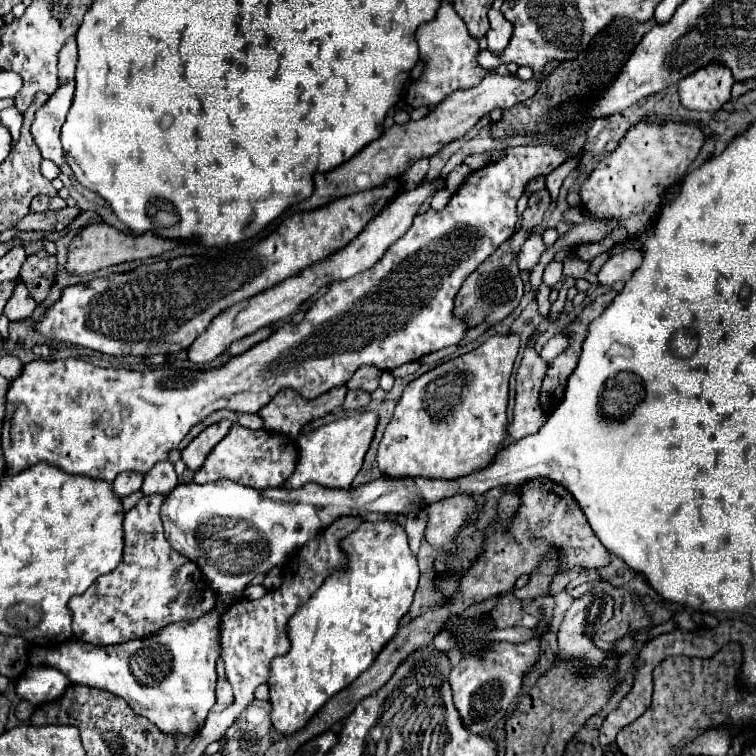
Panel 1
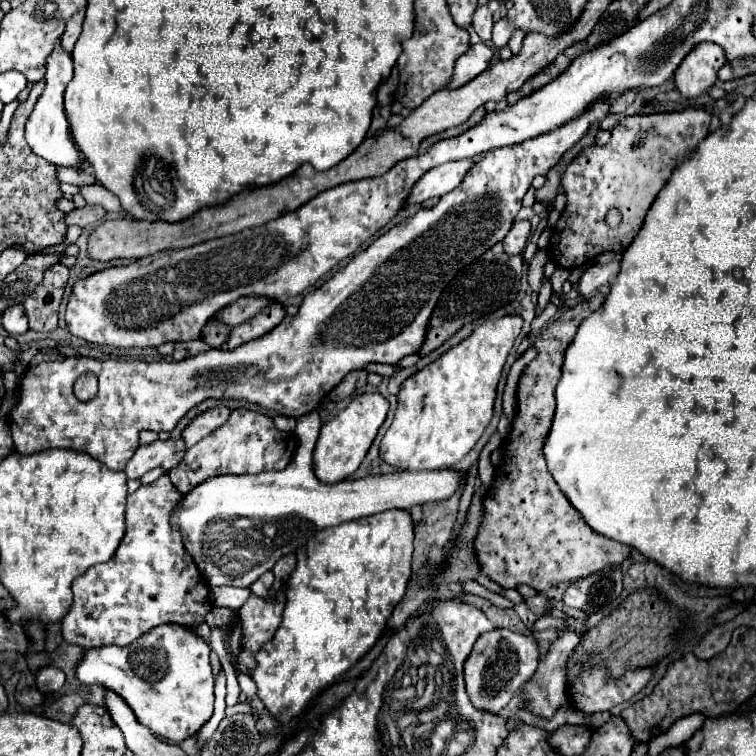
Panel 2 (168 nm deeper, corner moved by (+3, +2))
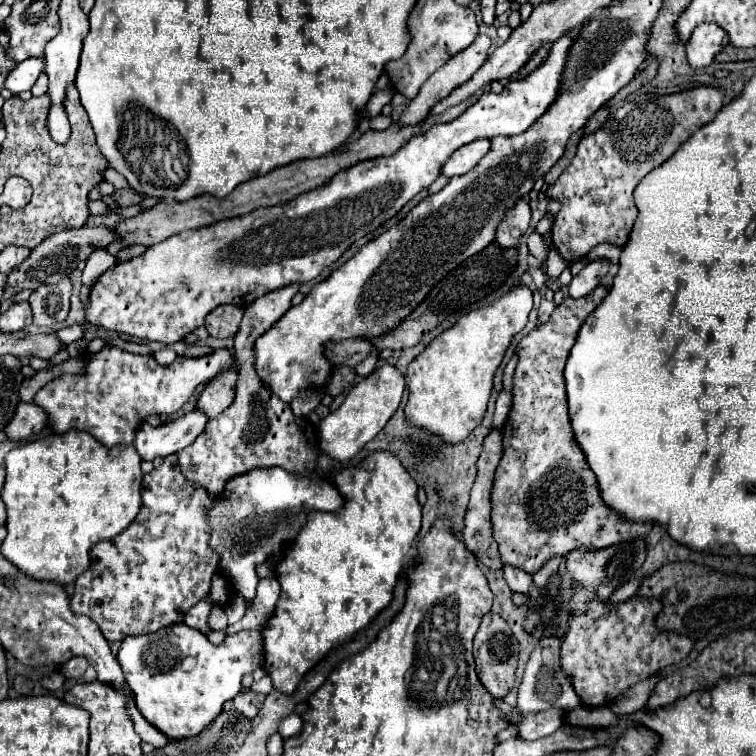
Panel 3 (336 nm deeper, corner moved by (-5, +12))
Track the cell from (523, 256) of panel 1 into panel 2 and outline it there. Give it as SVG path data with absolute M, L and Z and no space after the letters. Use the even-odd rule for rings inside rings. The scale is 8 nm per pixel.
M516 220L512 224L512 230L502 240L504 252L506 254L522 254L528 236L530 236L530 222L528 220Z

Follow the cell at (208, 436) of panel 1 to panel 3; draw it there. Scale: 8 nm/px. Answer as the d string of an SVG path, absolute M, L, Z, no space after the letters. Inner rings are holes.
M224 372L224 376L216 376L212 384L208 384L198 398L198 410L208 416L208 420L216 418L220 412L224 412L236 396L236 372Z

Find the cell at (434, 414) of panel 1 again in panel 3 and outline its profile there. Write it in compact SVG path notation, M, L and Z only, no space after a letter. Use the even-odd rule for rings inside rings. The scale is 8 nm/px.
M520 284L512 288L508 296L496 300L496 304L464 314L450 330L432 340L426 350L410 362L406 372L406 386L410 390L404 408L406 424L438 436L446 444L466 440L484 420L494 386L494 372L498 370L512 338L528 324L530 310L532 292Z

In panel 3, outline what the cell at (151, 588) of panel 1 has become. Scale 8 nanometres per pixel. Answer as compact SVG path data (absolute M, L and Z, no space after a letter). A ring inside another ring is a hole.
M168 456L160 468L154 468L142 480L142 508L136 520L116 540L104 540L92 548L92 564L76 578L70 608L74 614L92 618L106 640L120 642L126 636L150 634L168 624L180 624L184 614L204 596L210 594L212 576L218 568L218 556L208 548L206 506L210 506L210 494L192 484L180 472L176 456Z

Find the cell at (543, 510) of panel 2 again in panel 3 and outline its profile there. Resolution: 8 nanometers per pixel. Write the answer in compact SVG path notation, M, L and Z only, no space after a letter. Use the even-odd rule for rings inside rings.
M598 286L596 302L592 300L592 296L564 298L564 302L550 316L550 320L534 328L530 334L526 334L516 348L520 360L514 372L514 388L512 388L514 404L502 430L504 456L496 470L494 488L492 488L492 530L494 530L494 540L498 542L500 548L502 562L516 566L528 574L538 572L550 558L556 556L566 558L568 552L576 548L602 550L614 544L648 536L648 532L652 530L652 524L634 524L630 520L626 522L624 518L614 514L606 504L602 504L596 488L596 476L592 476L592 470L588 468L584 454L572 440L566 390L564 390L564 364L570 354L570 348L576 342L580 326L584 324L588 314L604 300L606 294L608 288Z

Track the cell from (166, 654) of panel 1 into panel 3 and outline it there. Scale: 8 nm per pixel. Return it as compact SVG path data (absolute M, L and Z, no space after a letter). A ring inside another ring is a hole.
M170 624L168 628L160 628L160 632L124 638L116 658L130 690L136 694L136 706L146 720L160 728L168 738L182 740L198 736L220 714L224 702L232 700L242 690L242 678L264 664L264 646L258 630L242 630L226 638L220 646L214 646L202 632L194 628L186 624Z

